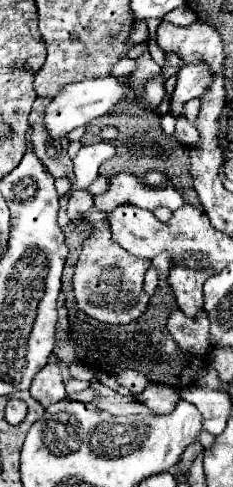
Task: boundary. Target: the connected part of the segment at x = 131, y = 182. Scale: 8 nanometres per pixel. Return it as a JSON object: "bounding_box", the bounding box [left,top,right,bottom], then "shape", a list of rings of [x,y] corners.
{"bounding_box":[94,172,184,212],"shape":[[[120,172],[108,180],[106,192],[94,198],[94,206],[102,212],[110,212],[120,204],[132,204],[144,210],[156,210],[160,206],[178,210],[184,206],[184,200],[174,188],[152,188],[146,186],[138,176]]]}

